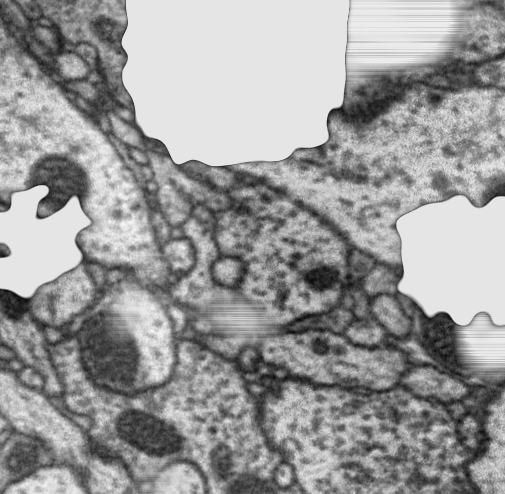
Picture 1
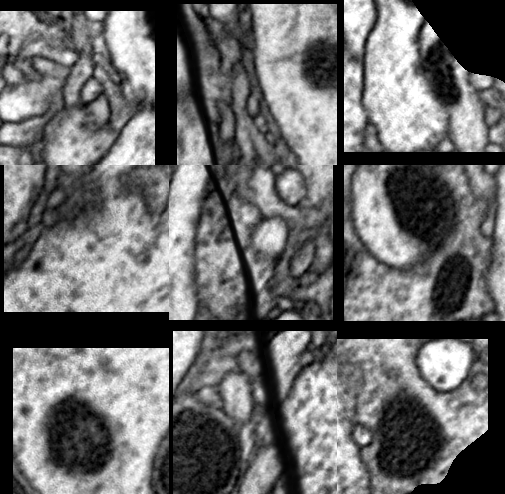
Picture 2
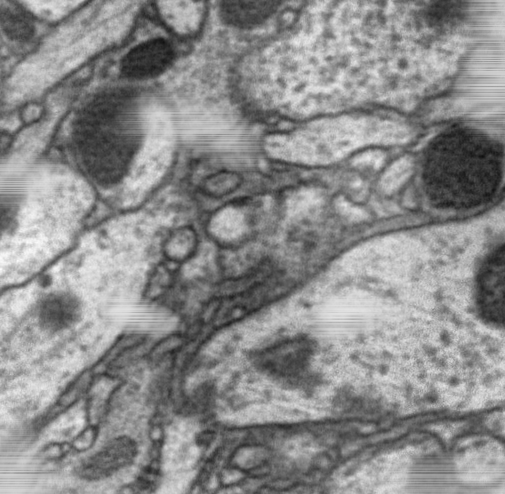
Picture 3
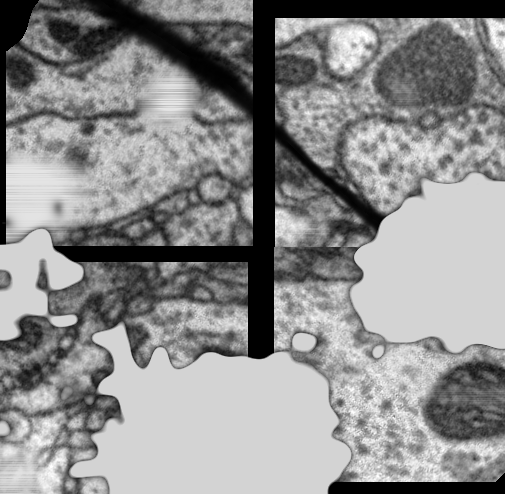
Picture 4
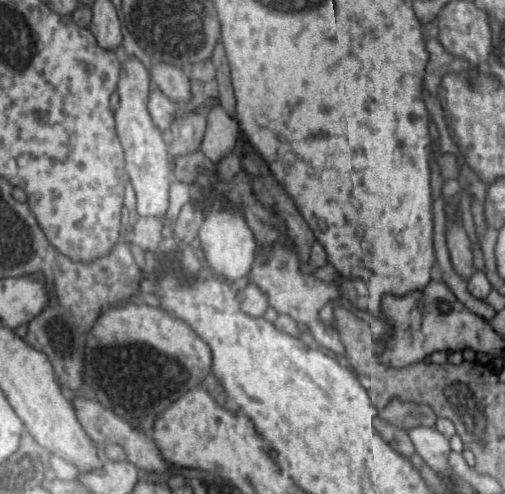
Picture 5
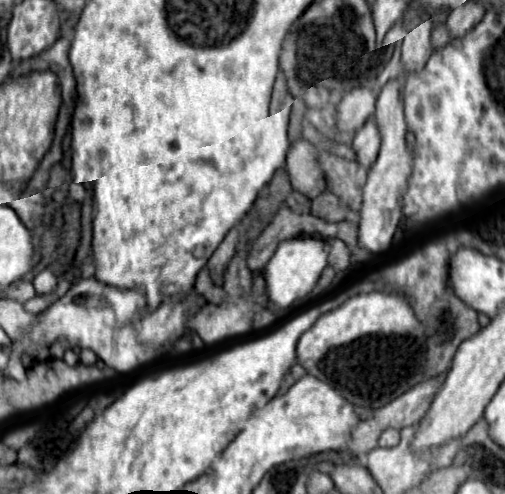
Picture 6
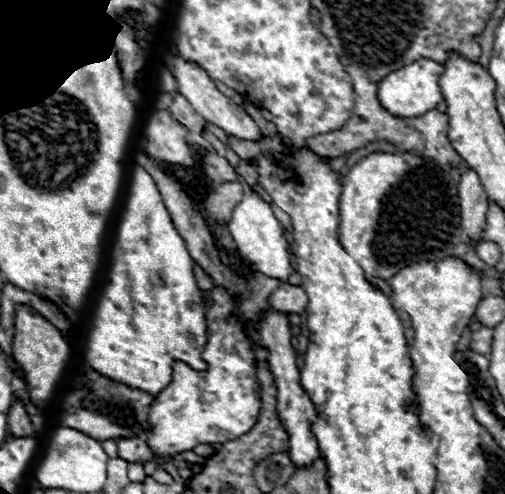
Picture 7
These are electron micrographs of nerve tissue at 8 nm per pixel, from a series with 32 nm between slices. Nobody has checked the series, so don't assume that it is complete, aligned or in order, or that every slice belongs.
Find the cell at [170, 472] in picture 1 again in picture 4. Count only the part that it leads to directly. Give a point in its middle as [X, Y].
[349, 47]

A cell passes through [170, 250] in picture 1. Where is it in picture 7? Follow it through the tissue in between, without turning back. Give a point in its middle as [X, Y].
[290, 298]

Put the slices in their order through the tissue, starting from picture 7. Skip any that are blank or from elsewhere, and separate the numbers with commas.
7, 6, 5, 4, 3, 2, 1

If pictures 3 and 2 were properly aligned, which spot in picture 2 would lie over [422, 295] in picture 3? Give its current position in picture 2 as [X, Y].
[129, 362]

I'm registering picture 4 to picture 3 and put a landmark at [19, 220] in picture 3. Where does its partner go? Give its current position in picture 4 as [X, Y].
[106, 60]

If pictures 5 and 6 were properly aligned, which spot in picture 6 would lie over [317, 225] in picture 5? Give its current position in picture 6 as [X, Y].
[204, 251]

